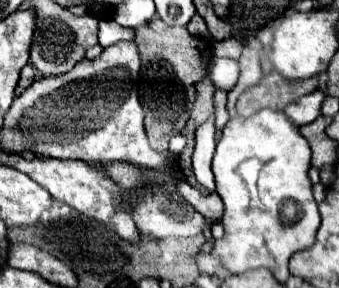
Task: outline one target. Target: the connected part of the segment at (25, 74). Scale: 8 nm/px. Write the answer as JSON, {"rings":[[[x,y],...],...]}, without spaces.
{"rings":[[[26,64],[20,72],[20,82],[18,82],[18,88],[16,88],[16,96],[20,96],[32,82],[34,82],[34,68],[30,64]]]}

